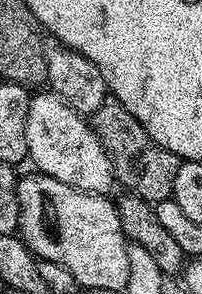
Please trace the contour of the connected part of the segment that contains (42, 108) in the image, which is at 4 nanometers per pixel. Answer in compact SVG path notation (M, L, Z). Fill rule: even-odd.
M37 92L30 97L27 108L27 148L28 161L34 162L42 174L51 176L76 190L88 194L108 195L115 186L113 169L95 136L86 115L75 112L65 101L52 92Z

